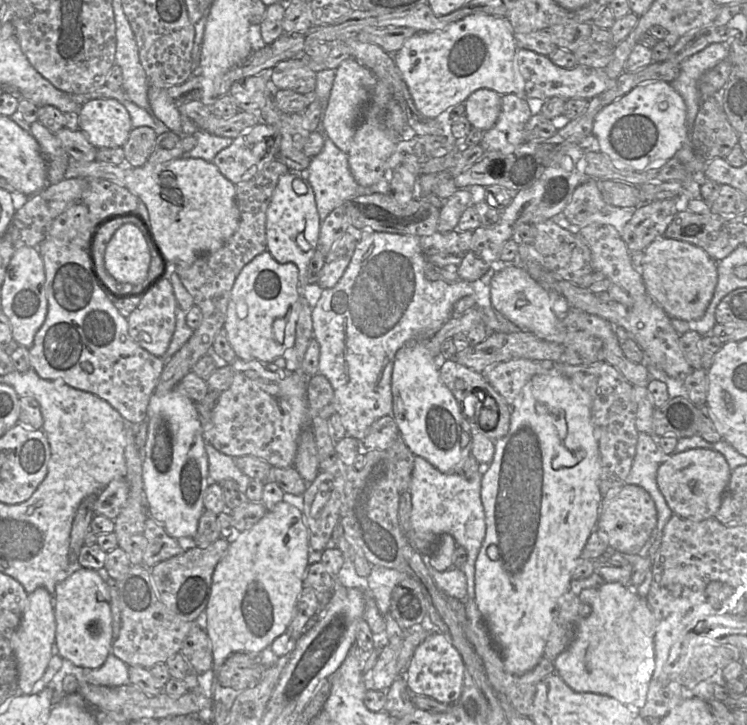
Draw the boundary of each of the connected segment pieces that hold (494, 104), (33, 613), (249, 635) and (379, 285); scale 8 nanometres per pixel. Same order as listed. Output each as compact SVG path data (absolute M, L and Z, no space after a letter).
M481 88L466 99L465 115L472 127L483 132L492 128L501 111L501 95L494 90Z
M38 587L28 594L20 624L10 639L17 664L19 694L31 694L35 683L42 678L50 658L55 653L55 634L53 597L44 587Z
M290 501L279 502L251 528L236 533L235 540L229 543L226 554L214 570L211 595L201 619L201 626L212 644L214 673L230 655L245 652L257 656L288 631L309 567L309 541L310 533L303 512Z
M361 230L361 239L357 242L353 256L337 284L328 289L323 289L320 297L312 310L313 337L320 345L318 369L324 375L334 390L334 407L341 418L341 423L346 430L346 436L358 441L365 438L370 426L379 418L392 416L392 371L397 352L409 342L420 339L429 339L437 333L444 323L452 316L455 303L461 298L475 294L472 282L461 279L457 273L458 266L447 265L439 268L431 265L420 247L419 237L414 235L397 234L389 232L377 232L373 230Z

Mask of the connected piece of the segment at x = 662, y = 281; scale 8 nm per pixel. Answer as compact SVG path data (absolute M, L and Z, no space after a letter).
M659 237L644 250L642 278L646 293L670 318L699 320L705 314L717 284L716 263L700 247Z

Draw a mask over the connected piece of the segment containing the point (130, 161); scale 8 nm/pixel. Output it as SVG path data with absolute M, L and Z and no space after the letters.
M147 126L133 128L122 149L125 155L125 165L132 167L143 166L155 146L156 132Z

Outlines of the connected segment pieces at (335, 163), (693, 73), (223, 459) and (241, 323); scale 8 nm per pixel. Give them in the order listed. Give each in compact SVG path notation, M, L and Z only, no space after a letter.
M322 121L318 125L317 132L321 132L324 137L324 146L319 154L312 157L308 168L302 172L293 172L297 174L297 177L303 180L308 180L311 184L314 195L317 211L321 222L338 206L341 206L346 200L360 195L370 195L373 193L390 193L390 174L386 174L377 183L369 187L360 186L351 174L348 155L341 151L331 139L326 136L323 130Z
M715 42L703 50L691 55L680 63L680 72L671 86L683 98L687 108L687 128L689 136L701 105L698 81L708 70L714 68L724 59L728 59L729 43Z
M205 444L208 458L208 473L211 482L220 483L226 479L232 479L238 484L239 490L246 492L251 478L244 474L235 464L234 458L223 454L211 444Z
M268 251L253 258L238 274L230 293L224 329L237 358L267 363L281 357L292 348L296 337L296 324L300 311L300 286L298 267L288 262L278 263Z

